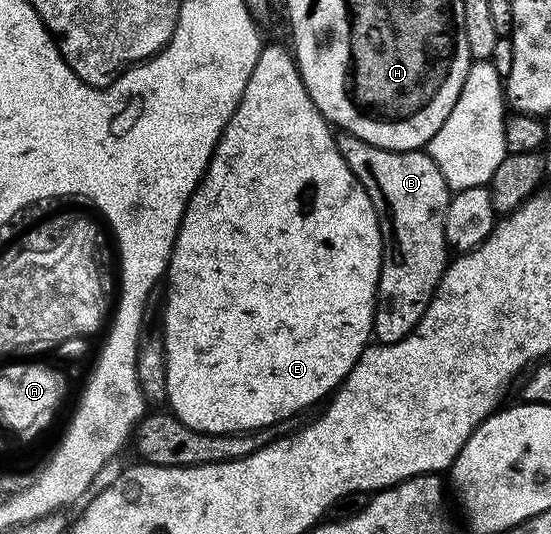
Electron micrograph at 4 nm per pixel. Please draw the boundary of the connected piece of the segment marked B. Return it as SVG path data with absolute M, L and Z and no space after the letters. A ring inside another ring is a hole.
M345 132L339 133L337 139L340 156L344 156L348 168L352 168L356 180L360 180L364 192L368 192L376 208L382 233L382 267L378 277L378 300L374 303L373 337L384 346L396 344L404 340L404 336L411 334L416 324L420 324L447 268L448 247L444 236L444 216L450 207L452 191L444 176L440 176L440 168L436 168L425 149L385 150L361 142L356 136Z

